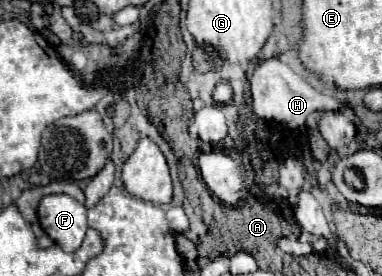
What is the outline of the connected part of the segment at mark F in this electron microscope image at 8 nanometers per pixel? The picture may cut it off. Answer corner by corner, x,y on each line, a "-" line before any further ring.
66,194
44,196
38,204
38,220
44,232
64,252
78,250
88,230
84,204

